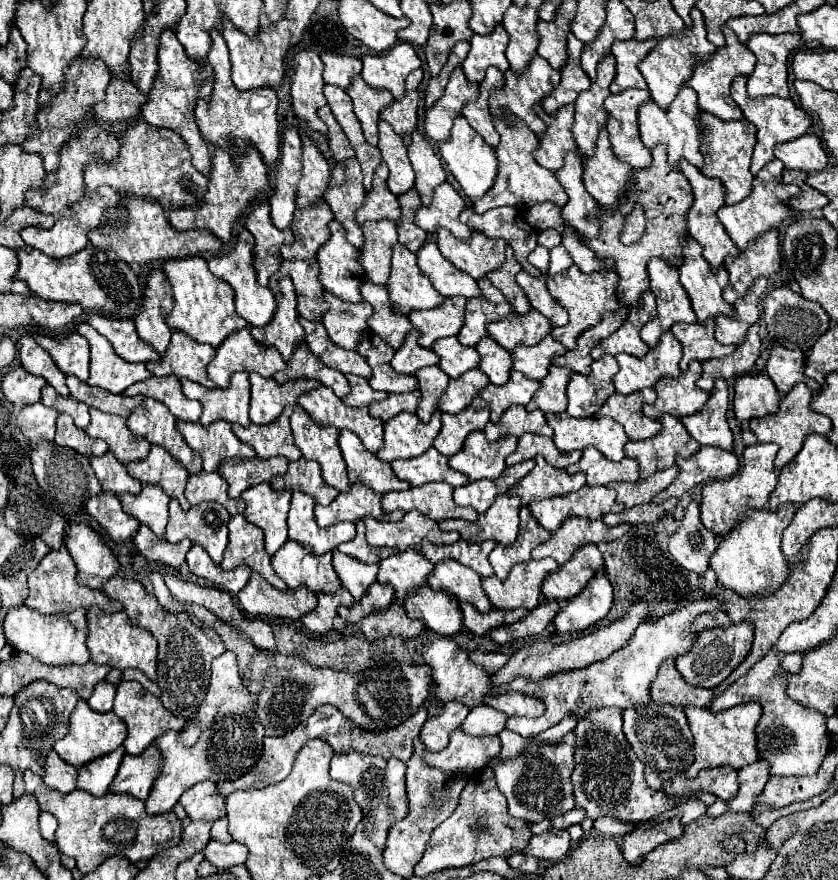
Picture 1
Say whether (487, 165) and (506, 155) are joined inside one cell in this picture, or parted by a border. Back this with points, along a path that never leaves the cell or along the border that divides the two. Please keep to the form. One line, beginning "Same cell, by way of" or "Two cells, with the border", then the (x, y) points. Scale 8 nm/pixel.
Two cells, with the border (472, 201), (481, 199), (485, 192), (488, 192), (489, 188), (493, 187), (493, 182), (496, 180), (498, 162), (494, 147)

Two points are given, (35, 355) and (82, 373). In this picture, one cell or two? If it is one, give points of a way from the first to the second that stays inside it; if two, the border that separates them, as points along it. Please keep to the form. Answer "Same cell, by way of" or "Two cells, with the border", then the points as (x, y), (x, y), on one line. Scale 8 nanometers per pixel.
Two cells, with the border (32, 336), (37, 341), (37, 344), (41, 345), (51, 355), (51, 358), (53, 358), (54, 363), (66, 375)

